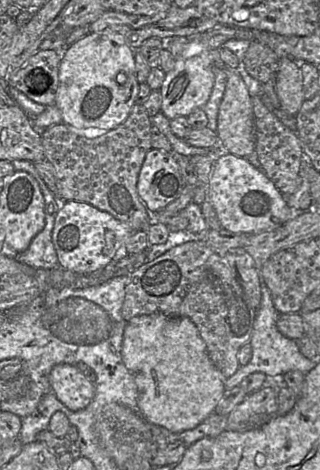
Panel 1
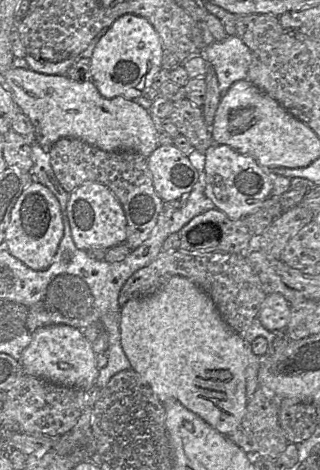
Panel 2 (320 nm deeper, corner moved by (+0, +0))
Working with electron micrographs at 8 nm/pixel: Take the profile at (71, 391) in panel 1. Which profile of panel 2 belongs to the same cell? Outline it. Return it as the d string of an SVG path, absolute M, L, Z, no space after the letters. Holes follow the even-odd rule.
M48 325L33 333L19 362L25 375L65 387L87 390L95 384L99 374L96 355L82 330L67 325Z

